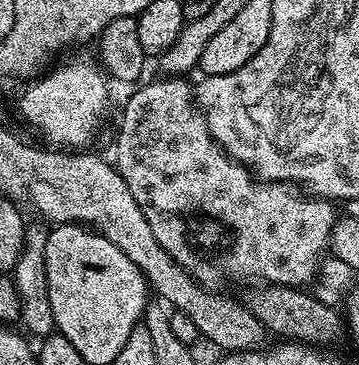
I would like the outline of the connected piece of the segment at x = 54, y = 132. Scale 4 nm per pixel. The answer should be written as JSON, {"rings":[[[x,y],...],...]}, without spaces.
{"rings":[[[94,61],[91,62],[56,65],[24,85],[27,87],[19,94],[19,110],[43,133],[47,141],[44,143],[55,148],[87,148],[102,128],[107,118],[109,79]]]}

